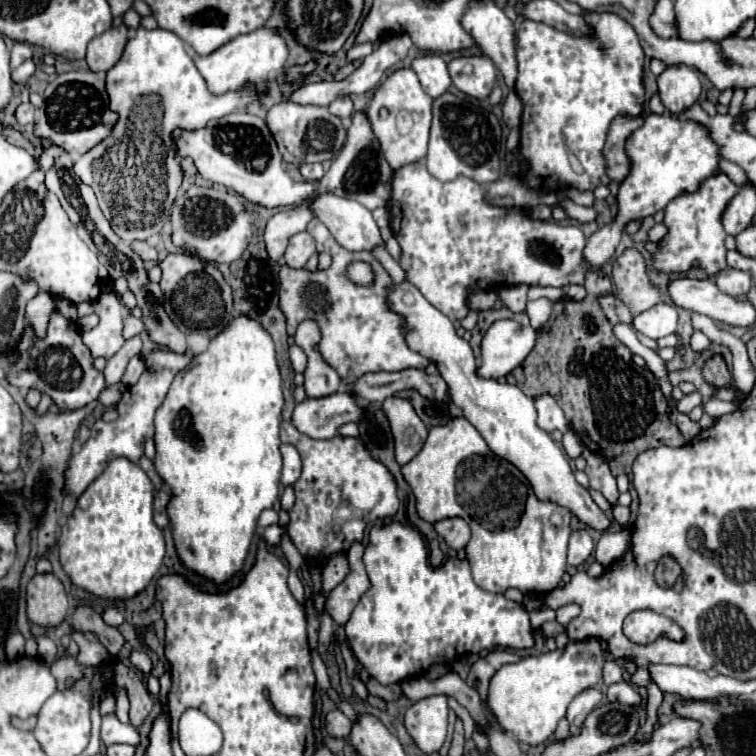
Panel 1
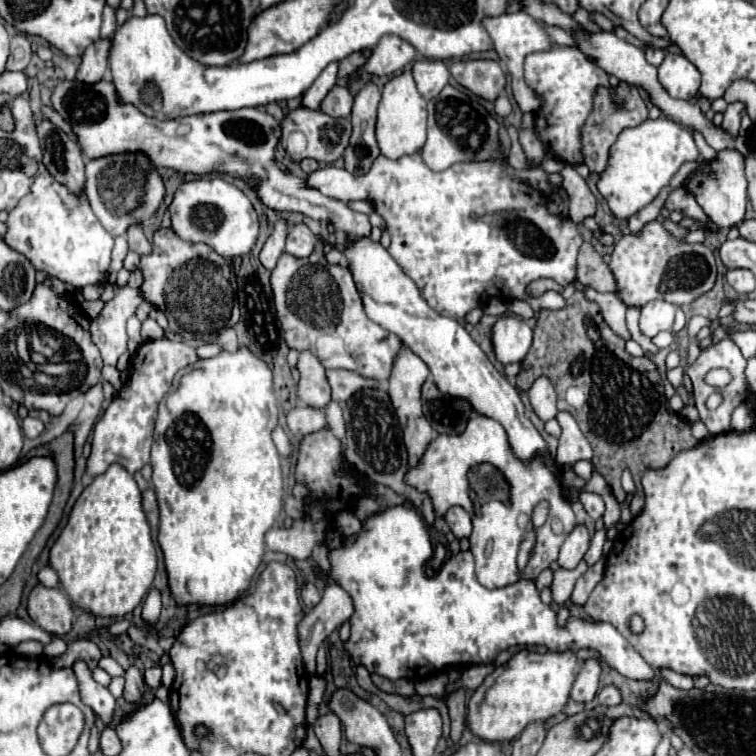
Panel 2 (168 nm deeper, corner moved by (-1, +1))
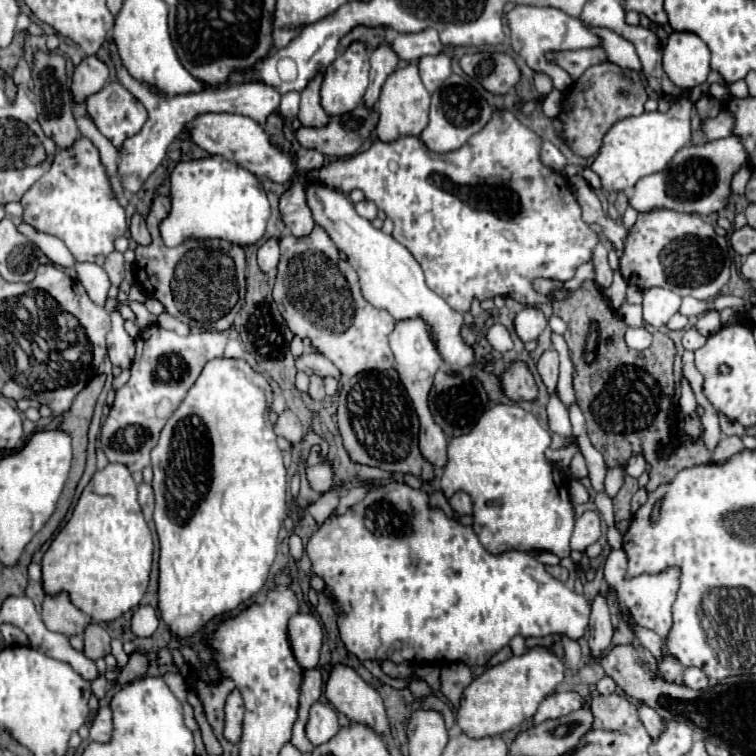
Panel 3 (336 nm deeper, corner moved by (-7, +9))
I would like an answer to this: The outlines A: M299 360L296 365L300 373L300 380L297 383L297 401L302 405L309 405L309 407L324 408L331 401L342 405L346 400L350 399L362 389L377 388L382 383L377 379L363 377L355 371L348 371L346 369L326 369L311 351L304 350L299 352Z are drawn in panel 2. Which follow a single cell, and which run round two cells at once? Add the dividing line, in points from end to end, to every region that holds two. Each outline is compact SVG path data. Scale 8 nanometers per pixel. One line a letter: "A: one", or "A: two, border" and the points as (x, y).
A: two, border (326, 369), (325, 377), (328, 381), (332, 400)

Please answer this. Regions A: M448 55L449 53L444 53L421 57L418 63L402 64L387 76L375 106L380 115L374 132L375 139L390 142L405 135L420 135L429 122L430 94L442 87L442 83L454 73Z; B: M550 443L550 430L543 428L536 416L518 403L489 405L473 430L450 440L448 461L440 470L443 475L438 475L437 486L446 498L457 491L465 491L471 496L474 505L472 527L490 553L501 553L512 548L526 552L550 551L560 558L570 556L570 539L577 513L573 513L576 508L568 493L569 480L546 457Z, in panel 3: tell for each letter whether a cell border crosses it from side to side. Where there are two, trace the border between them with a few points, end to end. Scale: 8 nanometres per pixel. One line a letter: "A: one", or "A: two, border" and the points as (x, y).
A: two, border (417, 63), (420, 81), (429, 94)
B: one

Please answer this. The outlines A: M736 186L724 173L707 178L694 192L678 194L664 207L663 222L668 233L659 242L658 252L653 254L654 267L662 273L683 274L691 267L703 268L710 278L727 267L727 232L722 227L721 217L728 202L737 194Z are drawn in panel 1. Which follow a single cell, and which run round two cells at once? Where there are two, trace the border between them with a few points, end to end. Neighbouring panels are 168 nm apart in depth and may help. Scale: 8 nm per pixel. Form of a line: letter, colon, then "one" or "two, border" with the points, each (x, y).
A: one

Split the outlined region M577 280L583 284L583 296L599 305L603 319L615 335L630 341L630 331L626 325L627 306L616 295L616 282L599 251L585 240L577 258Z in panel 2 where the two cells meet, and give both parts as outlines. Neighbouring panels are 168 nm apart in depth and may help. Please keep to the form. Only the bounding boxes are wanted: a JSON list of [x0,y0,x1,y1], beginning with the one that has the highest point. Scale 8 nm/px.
[[576,240,616,293],[583,286,630,341]]

